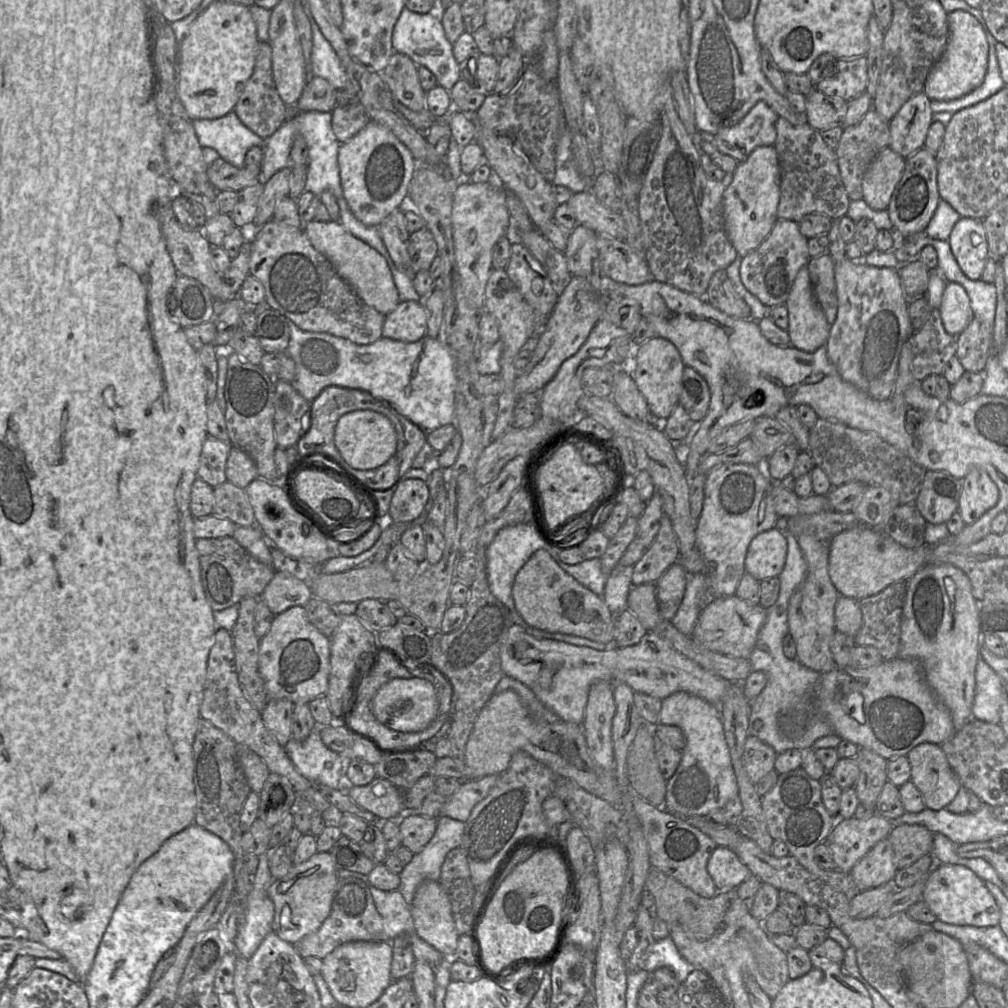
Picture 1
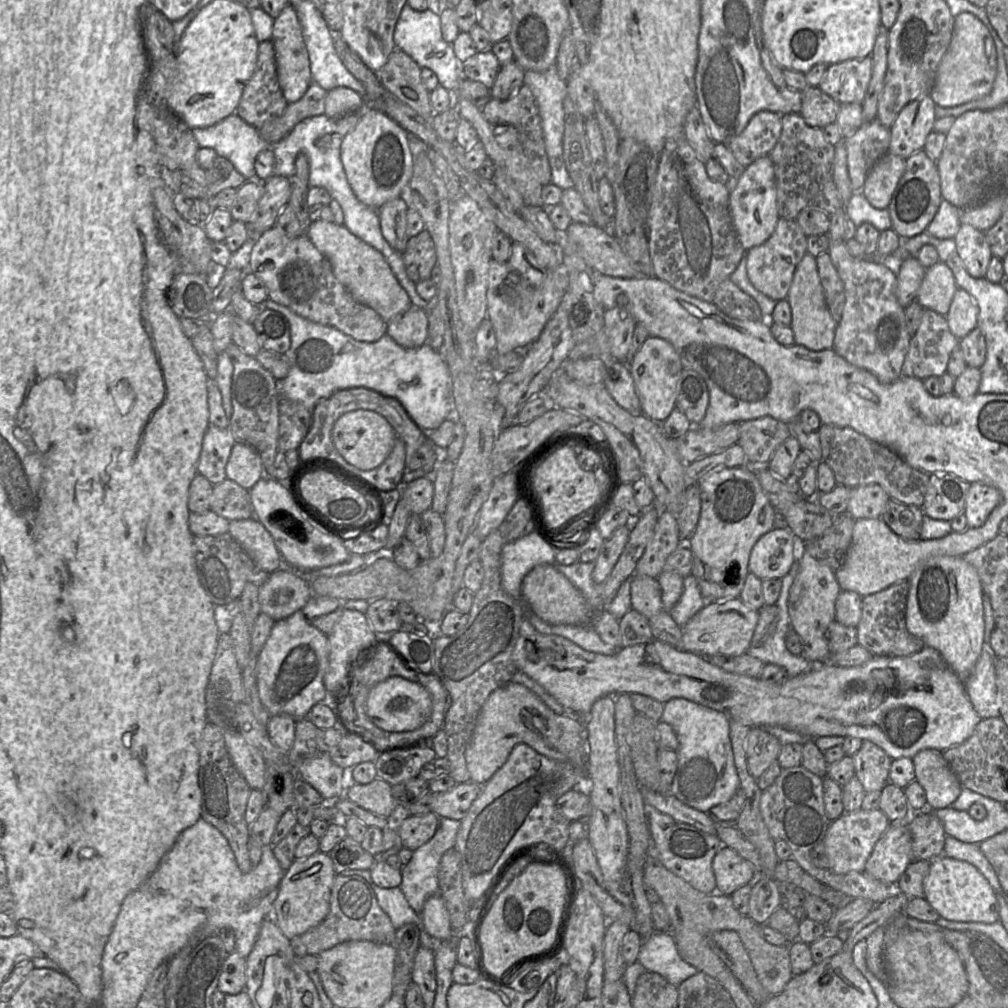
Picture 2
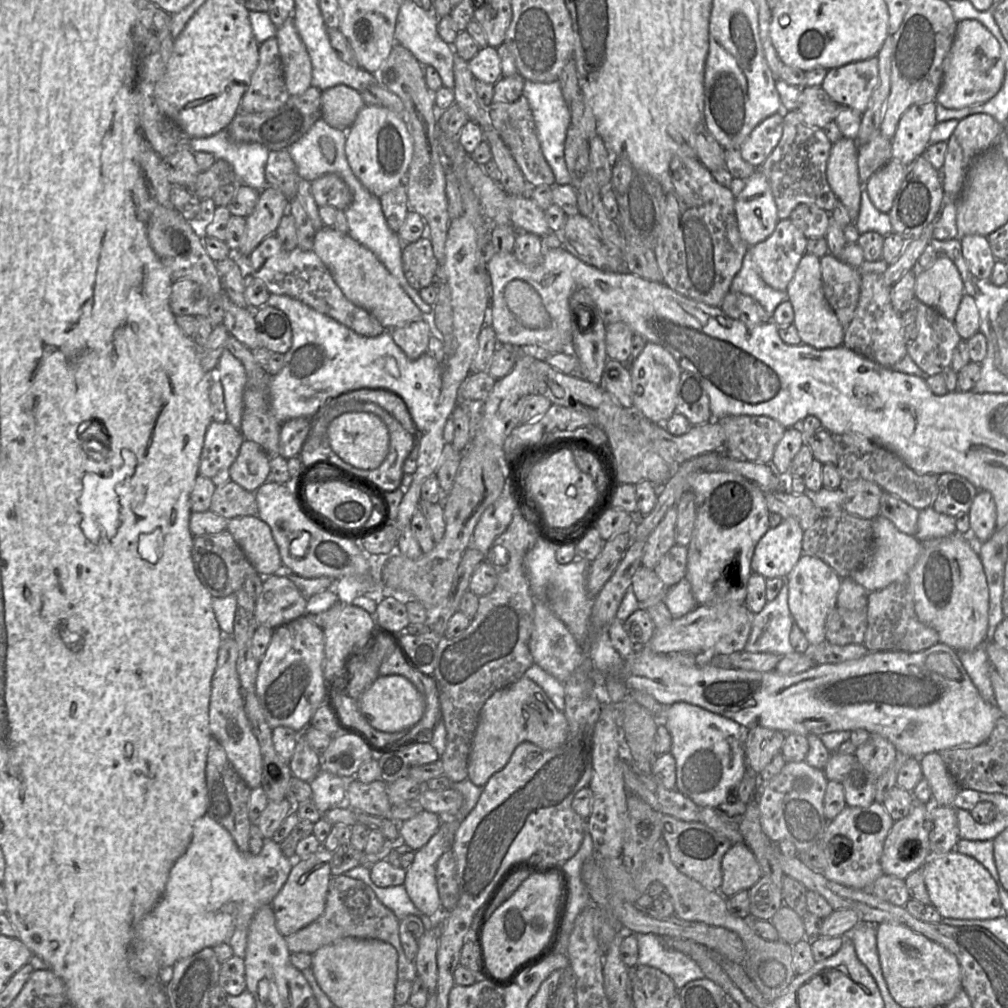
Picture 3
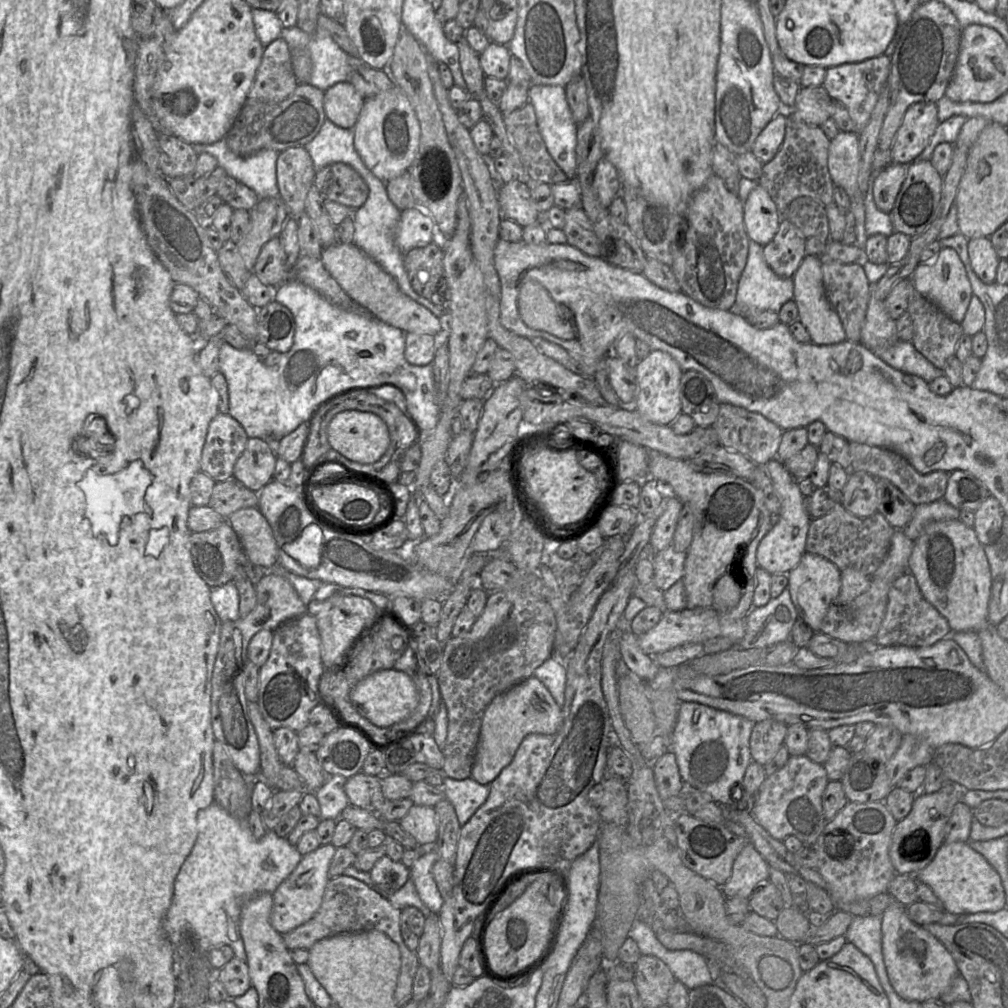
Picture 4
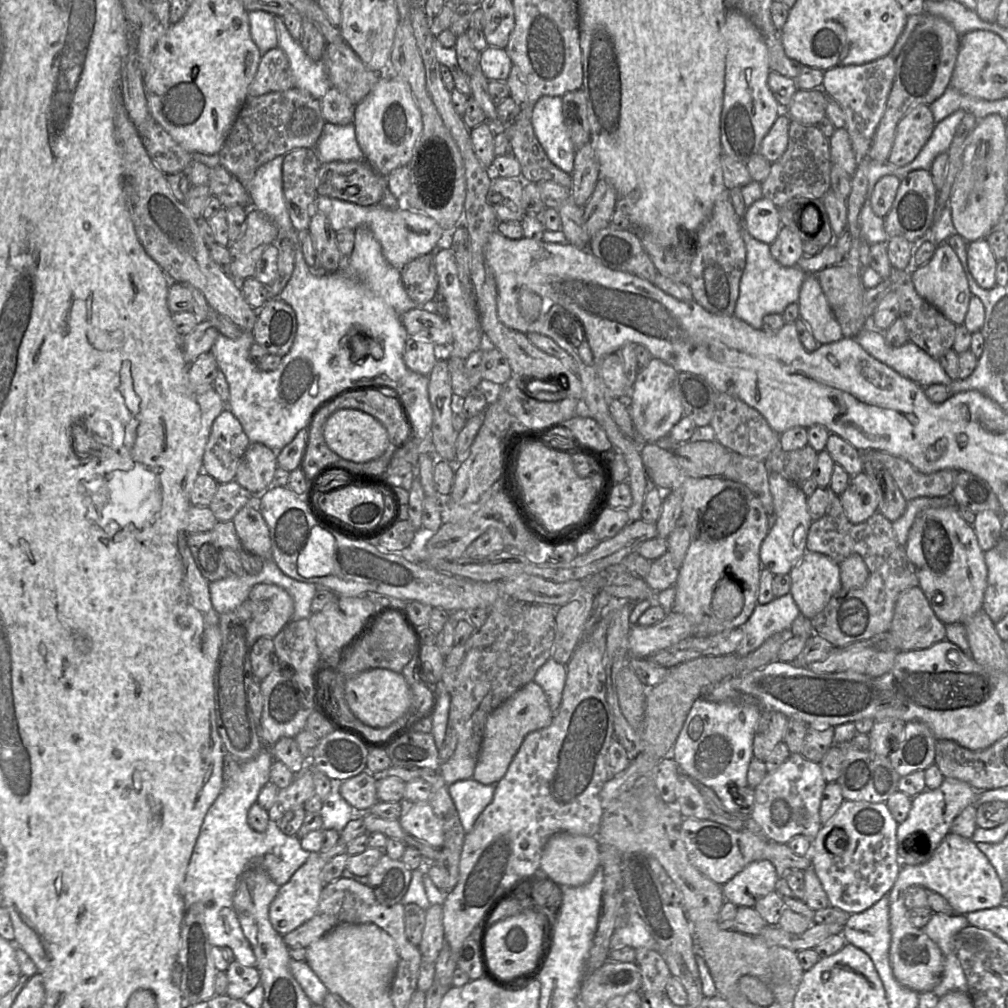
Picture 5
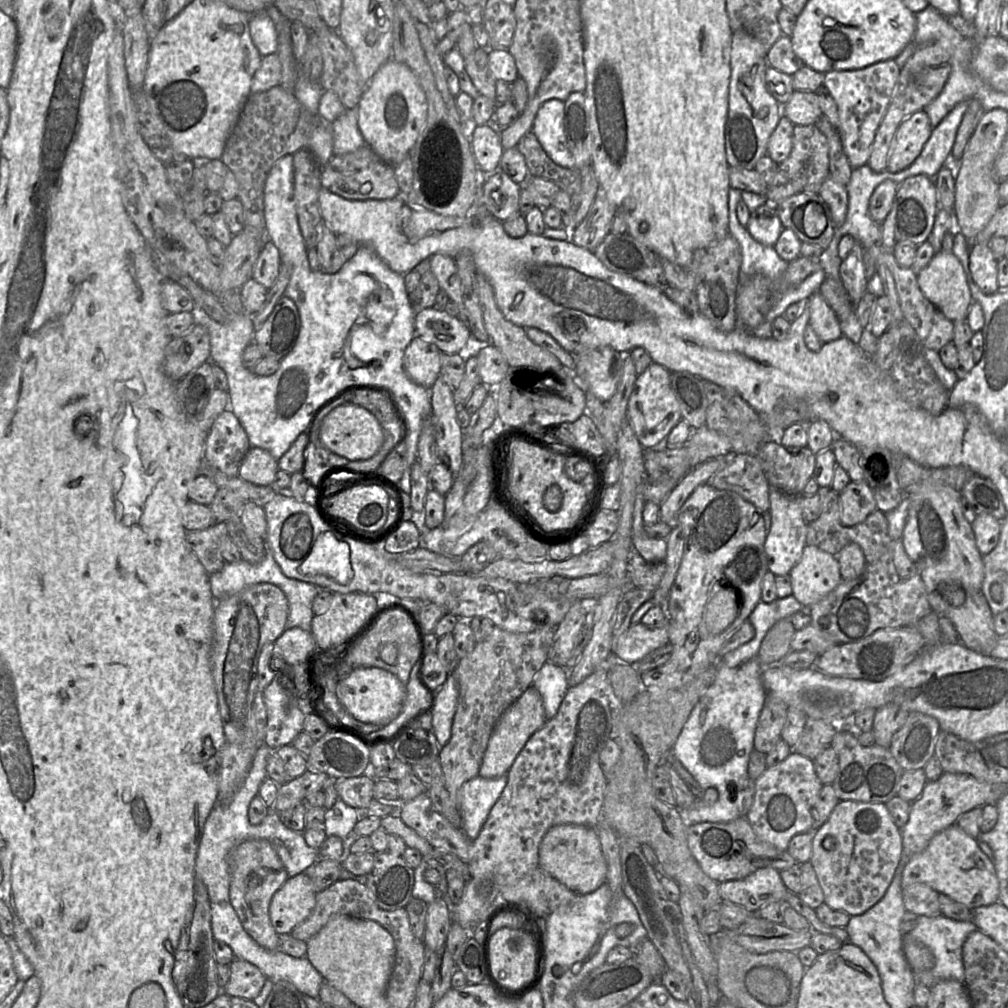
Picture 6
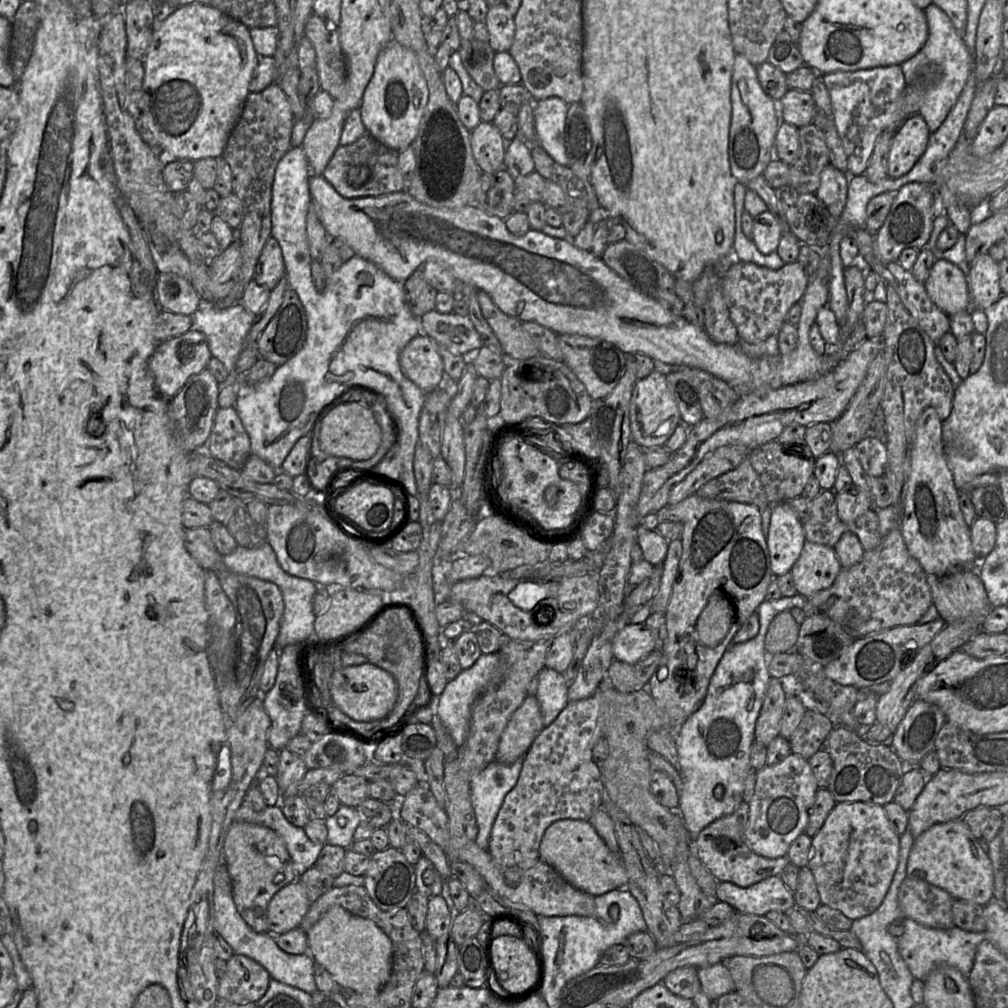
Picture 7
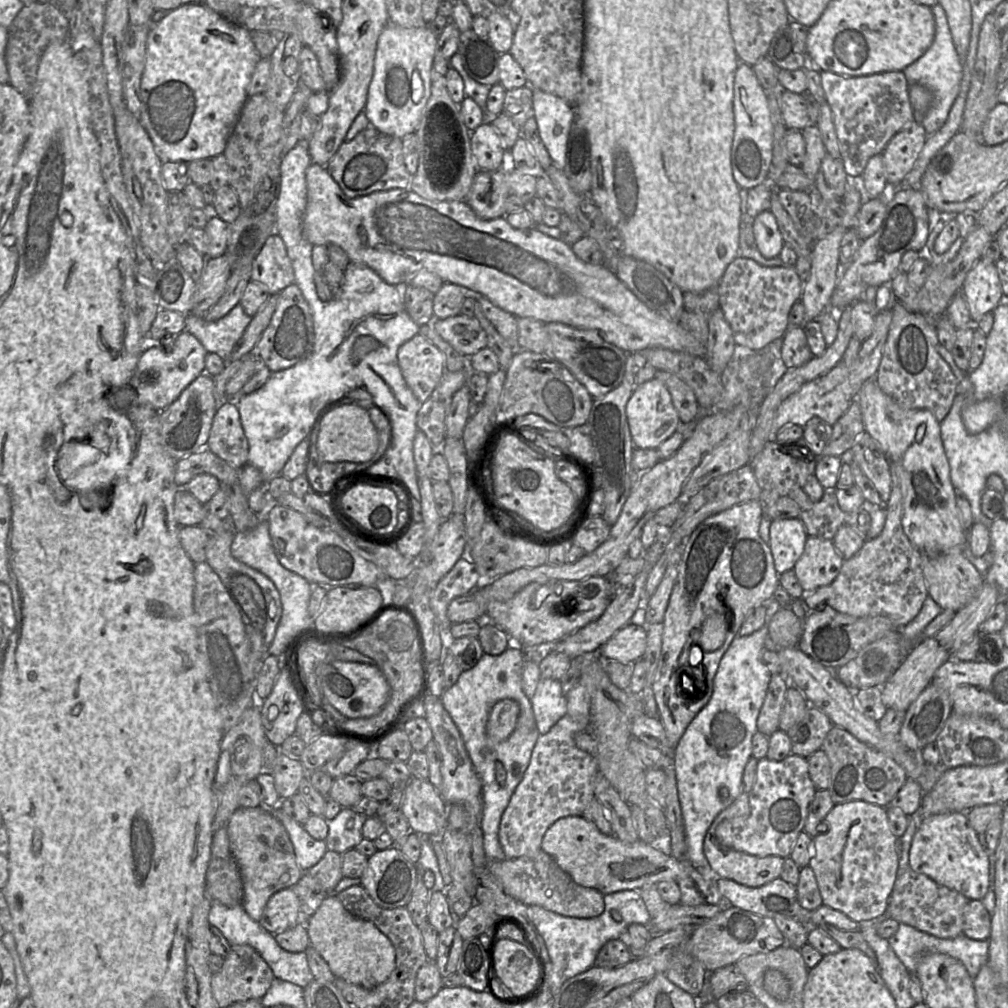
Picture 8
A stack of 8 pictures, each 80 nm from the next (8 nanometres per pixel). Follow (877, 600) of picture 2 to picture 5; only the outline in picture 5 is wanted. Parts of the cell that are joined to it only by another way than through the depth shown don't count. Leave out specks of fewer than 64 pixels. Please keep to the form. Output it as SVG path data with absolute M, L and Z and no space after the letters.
M919 586L909 588L899 595L888 632L899 651L927 649L946 639L946 625L938 619Z

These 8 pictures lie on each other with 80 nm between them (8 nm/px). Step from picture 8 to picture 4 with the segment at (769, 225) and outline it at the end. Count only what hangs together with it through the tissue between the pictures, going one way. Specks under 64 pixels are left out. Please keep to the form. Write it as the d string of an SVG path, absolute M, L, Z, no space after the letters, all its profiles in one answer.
M759 183L743 203L743 219L750 240L768 244L778 231L782 217L769 193Z

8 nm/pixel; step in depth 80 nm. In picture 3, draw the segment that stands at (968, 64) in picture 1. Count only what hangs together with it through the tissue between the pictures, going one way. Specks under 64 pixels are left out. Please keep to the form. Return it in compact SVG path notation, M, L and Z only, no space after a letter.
M961 20L957 23L953 43L943 62L942 83L935 102L948 109L983 104L999 92L1004 77L1005 64L994 35L978 20Z

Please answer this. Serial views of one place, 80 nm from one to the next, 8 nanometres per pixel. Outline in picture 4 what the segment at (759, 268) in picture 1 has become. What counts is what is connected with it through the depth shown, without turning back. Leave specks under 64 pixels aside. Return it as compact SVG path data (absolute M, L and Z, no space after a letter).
M781 219L774 238L763 246L765 261L779 277L790 278L806 255L805 241L790 221Z

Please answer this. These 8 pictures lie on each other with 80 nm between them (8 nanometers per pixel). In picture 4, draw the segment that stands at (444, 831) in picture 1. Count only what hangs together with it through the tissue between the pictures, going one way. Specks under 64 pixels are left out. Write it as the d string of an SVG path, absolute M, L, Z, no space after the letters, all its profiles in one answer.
M428 847L409 869L409 878L413 881L420 900L432 914L436 915L444 902L432 875L433 865L438 859L434 847Z

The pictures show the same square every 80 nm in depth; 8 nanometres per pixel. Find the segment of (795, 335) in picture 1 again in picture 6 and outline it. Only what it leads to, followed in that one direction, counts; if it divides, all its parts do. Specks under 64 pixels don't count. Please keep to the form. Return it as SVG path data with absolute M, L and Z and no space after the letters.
M820 292L812 294L807 299L807 305L810 310L808 324L823 343L843 336L838 317Z

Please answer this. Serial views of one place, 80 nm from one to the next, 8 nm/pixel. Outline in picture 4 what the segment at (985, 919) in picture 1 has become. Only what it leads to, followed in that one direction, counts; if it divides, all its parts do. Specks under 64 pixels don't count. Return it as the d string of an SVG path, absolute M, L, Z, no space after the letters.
M968 842L942 844L933 860L914 875L916 881L929 886L941 900L943 910L962 915L997 912L1006 907L1005 892L997 871Z

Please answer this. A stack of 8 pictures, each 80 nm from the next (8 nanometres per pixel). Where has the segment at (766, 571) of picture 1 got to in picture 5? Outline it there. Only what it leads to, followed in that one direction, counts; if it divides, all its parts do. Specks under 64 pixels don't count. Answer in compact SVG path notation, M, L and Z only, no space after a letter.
M769 472L769 486L776 520L761 543L759 557L762 567L768 569L773 575L789 574L806 552L806 541L812 522L807 506L807 496L800 486L776 472Z

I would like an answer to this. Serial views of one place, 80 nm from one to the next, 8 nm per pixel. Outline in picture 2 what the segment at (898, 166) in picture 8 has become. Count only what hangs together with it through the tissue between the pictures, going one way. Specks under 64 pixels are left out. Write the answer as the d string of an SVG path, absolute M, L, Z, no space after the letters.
M930 95L907 104L890 127L889 152L906 160L924 149L936 120L935 106Z

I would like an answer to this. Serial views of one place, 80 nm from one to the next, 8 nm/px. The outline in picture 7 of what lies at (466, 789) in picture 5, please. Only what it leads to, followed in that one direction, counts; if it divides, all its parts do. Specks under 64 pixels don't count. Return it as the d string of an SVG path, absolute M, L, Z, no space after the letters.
M524 756L511 764L491 762L470 781L470 799L475 812L478 835L475 843L488 850L491 830L505 796L516 785Z

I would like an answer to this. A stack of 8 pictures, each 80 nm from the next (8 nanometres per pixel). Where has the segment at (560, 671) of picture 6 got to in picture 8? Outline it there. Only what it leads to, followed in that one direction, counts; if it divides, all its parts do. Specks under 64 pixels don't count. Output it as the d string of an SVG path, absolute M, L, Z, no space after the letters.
M540 678L531 705L539 734L546 734L567 714L567 698L560 680Z

